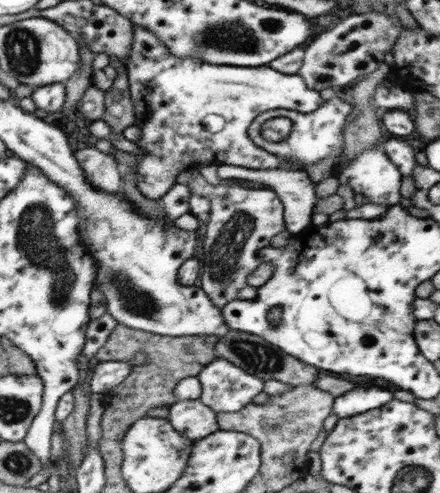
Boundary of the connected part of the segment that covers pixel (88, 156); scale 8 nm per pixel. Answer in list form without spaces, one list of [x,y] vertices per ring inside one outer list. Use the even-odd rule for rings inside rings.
[[[85,147],[74,153],[77,161],[81,163],[85,177],[97,187],[98,190],[114,194],[122,186],[122,177],[113,155],[98,150],[96,147]]]

